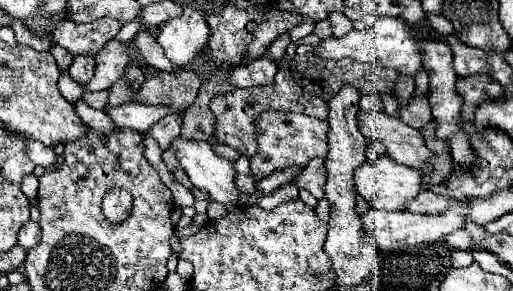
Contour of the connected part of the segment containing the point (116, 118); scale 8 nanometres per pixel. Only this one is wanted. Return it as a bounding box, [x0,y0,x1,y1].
[106,102,170,132]

